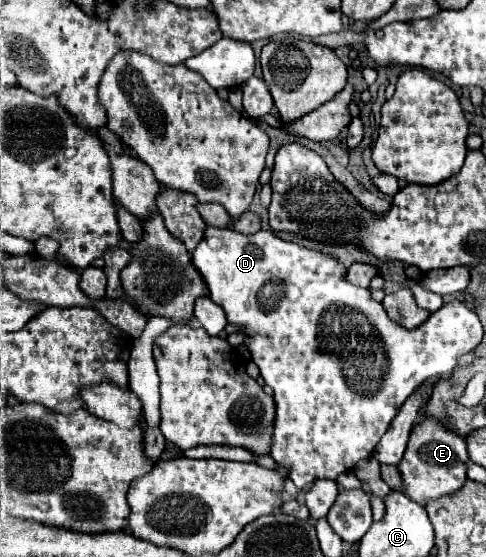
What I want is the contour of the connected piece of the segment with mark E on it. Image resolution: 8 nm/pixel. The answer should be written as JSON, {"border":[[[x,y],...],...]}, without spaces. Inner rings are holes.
{"border":[[[424,418],[412,428],[408,448],[404,452],[402,462],[398,464],[404,480],[404,494],[410,500],[416,500],[418,504],[426,504],[432,498],[456,492],[466,482],[466,464],[468,464],[466,440],[444,428],[440,420]]]}

